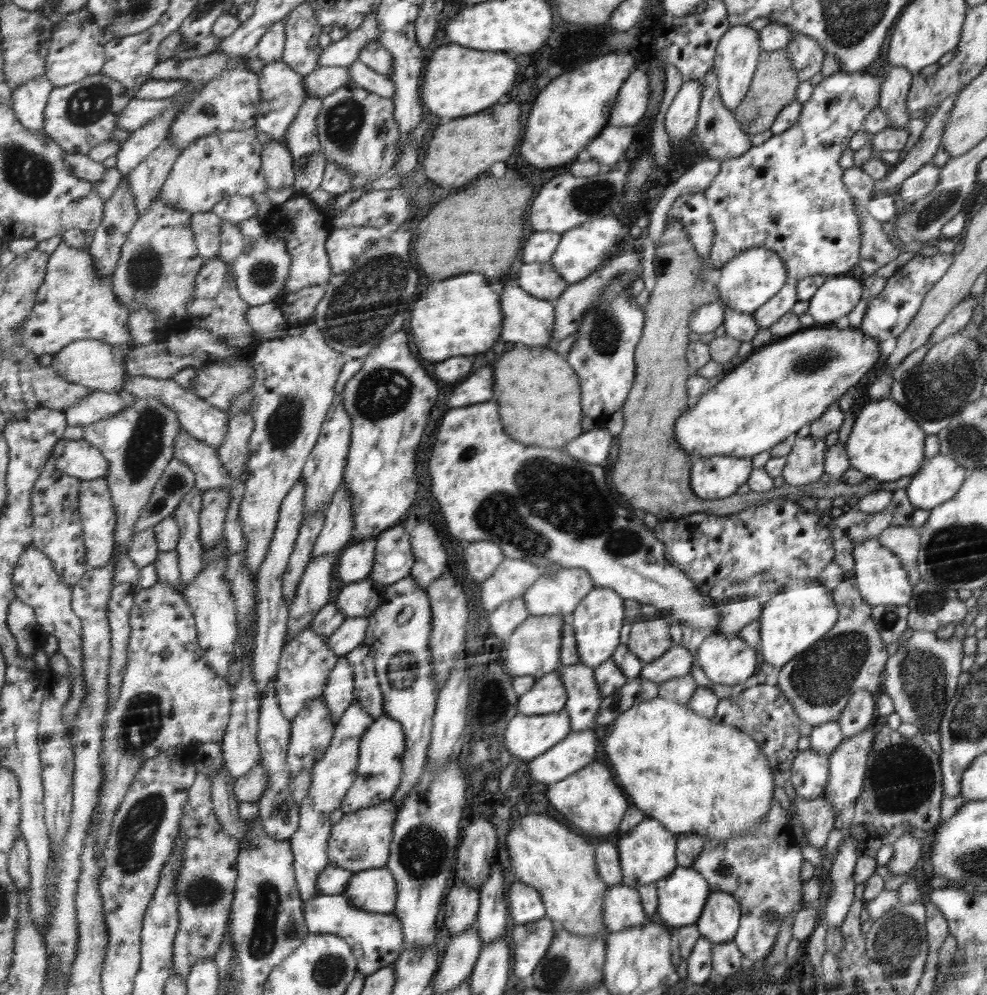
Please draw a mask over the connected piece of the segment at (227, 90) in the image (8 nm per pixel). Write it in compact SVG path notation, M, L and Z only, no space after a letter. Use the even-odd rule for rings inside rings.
M245 65L224 70L224 74L204 85L202 94L180 112L170 137L176 141L176 145L180 145L180 149L186 150L208 134L252 129L257 120L260 97L258 74Z

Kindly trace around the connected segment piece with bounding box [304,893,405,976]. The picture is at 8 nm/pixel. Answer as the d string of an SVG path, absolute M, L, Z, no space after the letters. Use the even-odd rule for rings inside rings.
M320 893L314 900L304 902L305 925L309 933L332 933L341 935L352 947L354 958L357 959L357 971L362 975L370 975L393 963L403 952L405 940L402 923L392 913L378 913L360 909L350 903L350 899L340 894Z

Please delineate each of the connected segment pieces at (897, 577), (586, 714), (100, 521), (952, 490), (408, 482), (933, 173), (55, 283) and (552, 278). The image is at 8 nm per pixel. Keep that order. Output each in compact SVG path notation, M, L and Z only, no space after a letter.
M877 539L866 540L854 545L854 581L860 591L861 598L871 607L900 607L907 606L913 596L913 585L908 579L908 571L902 566L902 561L888 547L883 547Z
M584 663L559 665L556 669L564 678L568 691L568 704L565 706L572 719L573 730L600 731L596 728L596 716L604 697L600 695L598 683L594 679L594 669Z
M106 478L83 482L81 514L89 548L89 568L102 567L116 553L119 526L116 502Z
M938 453L914 475L905 492L909 502L929 511L951 501L966 481L966 468L954 458Z
M404 329L392 333L378 344L369 356L364 358L362 368L344 385L342 391L344 402L342 403L352 419L352 430L350 430L350 450L348 450L348 463L343 481L353 495L355 522L355 534L348 542L348 546L377 538L390 529L392 524L396 524L412 506L416 498L416 490L418 490L418 484L412 484L417 474L414 470L416 452L430 418L428 414L432 412L438 400L438 394L440 394L438 382L426 372L424 364L420 364L420 360L410 352L410 340Z
M933 161L922 166L920 170L902 181L899 190L900 198L904 204L914 204L924 198L940 180L940 171L944 166L936 166Z
M62 242L51 255L49 274L38 292L38 304L32 316L22 326L24 345L38 354L55 355L80 339L98 339L112 345L124 345L132 340L129 327L130 305L124 306L114 289L114 274L101 274L96 257L89 250L80 250Z
M547 261L544 263L524 264L520 268L518 286L538 298L555 301L565 292L569 283L553 268L551 261Z

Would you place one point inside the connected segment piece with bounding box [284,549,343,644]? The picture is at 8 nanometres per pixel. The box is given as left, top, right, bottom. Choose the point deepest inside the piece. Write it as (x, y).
(313, 593)

